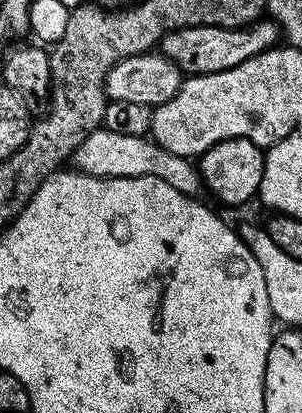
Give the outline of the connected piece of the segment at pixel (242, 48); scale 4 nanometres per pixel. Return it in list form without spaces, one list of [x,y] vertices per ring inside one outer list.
[[[263,17],[255,23],[249,23],[247,27],[213,27],[212,25],[196,25],[170,31],[162,38],[160,44],[161,54],[173,63],[187,76],[207,75],[208,73],[220,73],[224,69],[236,69],[244,61],[256,57],[260,53],[269,51],[271,47],[277,47],[280,43],[280,28],[273,19]]]

